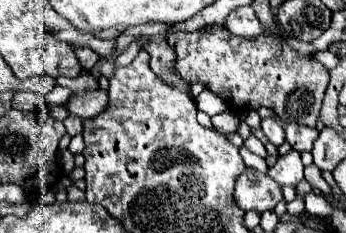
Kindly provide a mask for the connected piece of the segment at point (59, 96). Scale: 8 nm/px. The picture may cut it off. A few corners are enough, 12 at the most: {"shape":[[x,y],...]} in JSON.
{"shape":[[55,86],[47,104],[65,106],[69,102],[71,90]]}

